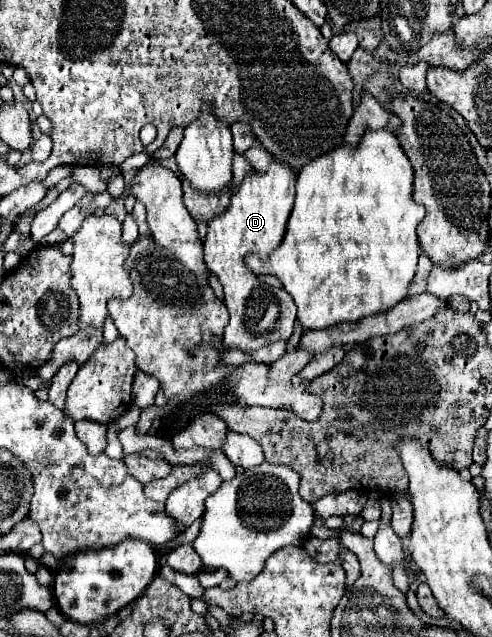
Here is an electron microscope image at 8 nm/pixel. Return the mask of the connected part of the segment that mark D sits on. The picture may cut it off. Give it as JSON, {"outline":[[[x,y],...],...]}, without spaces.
{"outline":[[[273,161],[267,173],[251,173],[243,179],[239,191],[231,197],[225,213],[217,215],[207,225],[205,265],[215,273],[225,291],[225,305],[231,315],[225,327],[223,345],[229,349],[257,351],[275,341],[287,341],[295,327],[295,303],[285,291],[265,291],[251,269],[245,265],[249,253],[269,255],[283,241],[287,219],[293,209],[295,173],[291,167]]]}

